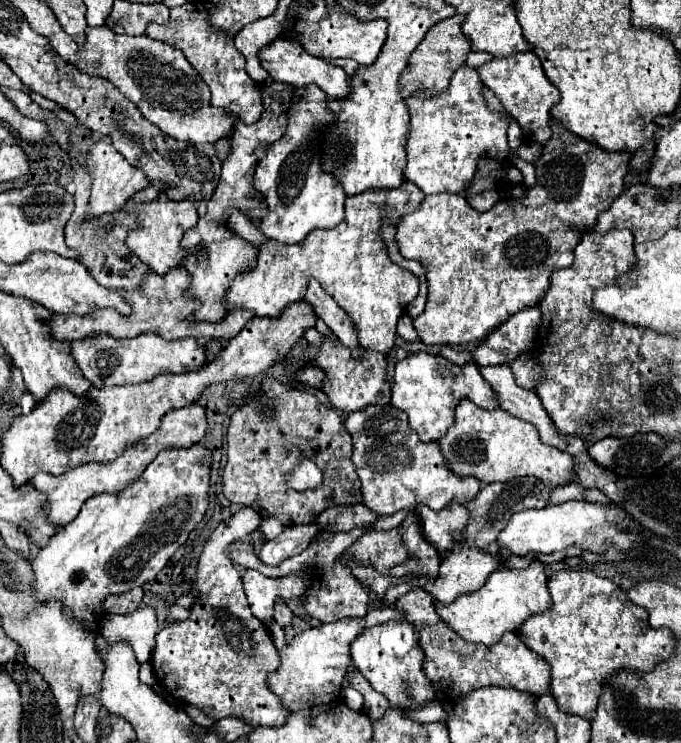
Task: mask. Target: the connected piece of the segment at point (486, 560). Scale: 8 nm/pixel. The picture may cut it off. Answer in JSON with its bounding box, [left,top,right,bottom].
[384,545,506,605]

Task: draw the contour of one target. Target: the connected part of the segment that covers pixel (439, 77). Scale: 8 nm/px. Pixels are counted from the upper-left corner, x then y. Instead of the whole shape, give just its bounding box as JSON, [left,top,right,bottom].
[400,15,470,97]

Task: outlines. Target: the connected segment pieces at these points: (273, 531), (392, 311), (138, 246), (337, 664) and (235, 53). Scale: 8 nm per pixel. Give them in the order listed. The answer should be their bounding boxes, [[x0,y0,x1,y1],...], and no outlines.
[[258,515,286,539],[224,181,424,353],[126,183,198,275],[268,607,404,711],[146,1,264,123]]

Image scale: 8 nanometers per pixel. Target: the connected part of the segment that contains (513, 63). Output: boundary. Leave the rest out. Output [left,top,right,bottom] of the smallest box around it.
[478,51,560,143]

